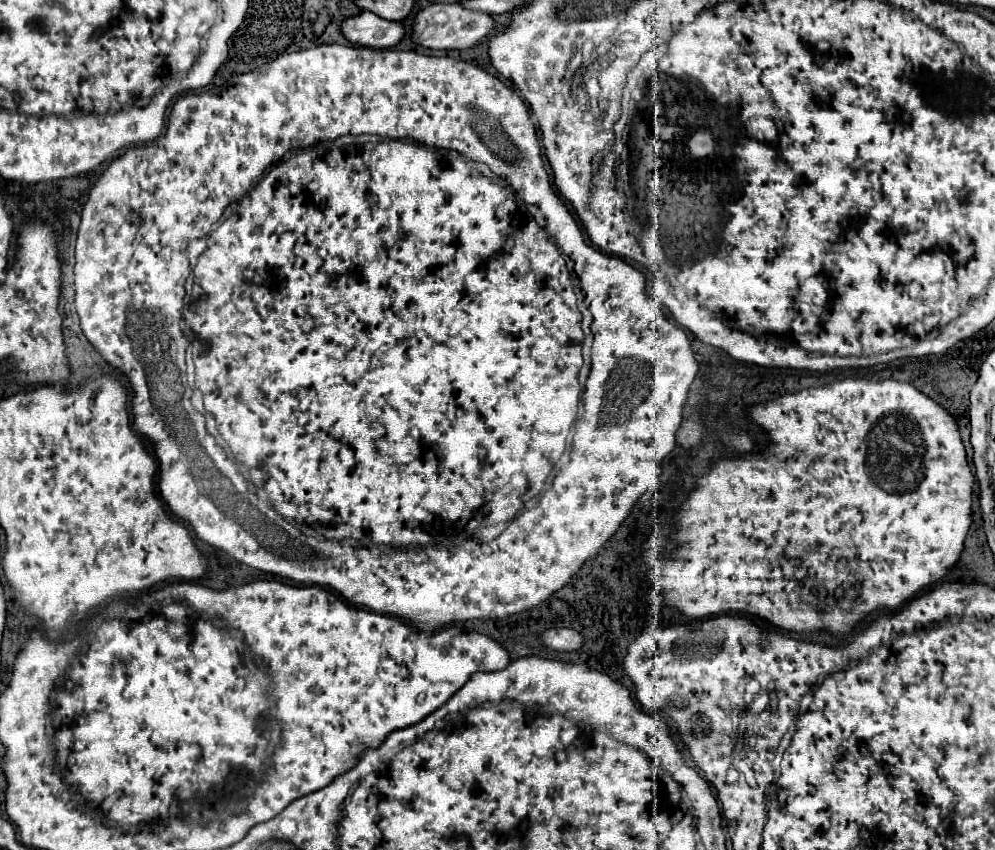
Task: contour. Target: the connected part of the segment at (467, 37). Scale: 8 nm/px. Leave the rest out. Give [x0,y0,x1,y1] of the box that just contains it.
[414,3,496,49]

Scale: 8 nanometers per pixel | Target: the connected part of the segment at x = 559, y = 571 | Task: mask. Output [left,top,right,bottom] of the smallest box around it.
[74,43,698,633]

